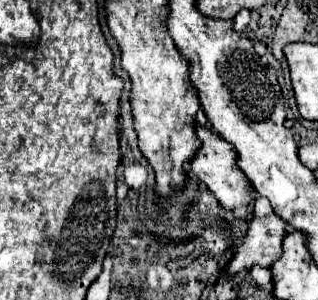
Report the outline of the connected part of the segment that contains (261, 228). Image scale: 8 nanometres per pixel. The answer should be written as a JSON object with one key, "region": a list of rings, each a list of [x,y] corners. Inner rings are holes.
{"region":[[[270,213],[266,217],[254,217],[250,221],[244,243],[236,249],[232,261],[228,263],[228,275],[234,275],[252,265],[272,265],[282,255],[282,239],[286,235],[288,223]]]}

